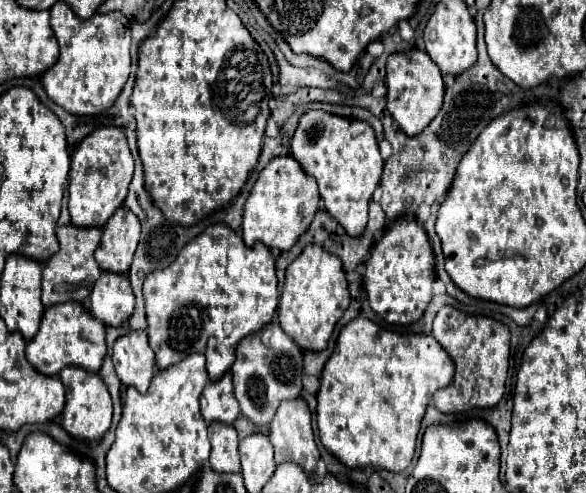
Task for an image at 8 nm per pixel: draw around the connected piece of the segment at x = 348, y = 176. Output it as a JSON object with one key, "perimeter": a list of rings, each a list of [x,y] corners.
{"perimeter":[[[308,111],[300,117],[294,131],[292,157],[316,179],[326,211],[338,219],[348,235],[362,235],[368,223],[368,203],[384,169],[374,129],[360,119]]]}

